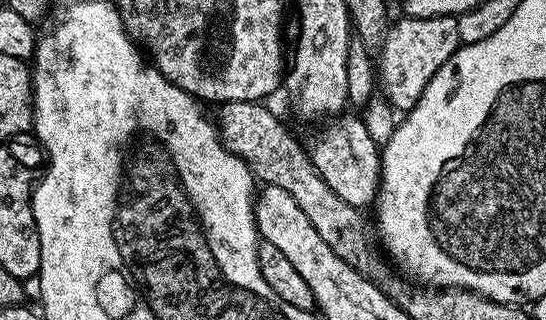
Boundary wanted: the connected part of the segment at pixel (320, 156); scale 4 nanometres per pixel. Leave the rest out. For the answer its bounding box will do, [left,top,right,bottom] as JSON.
[309,114,383,209]

